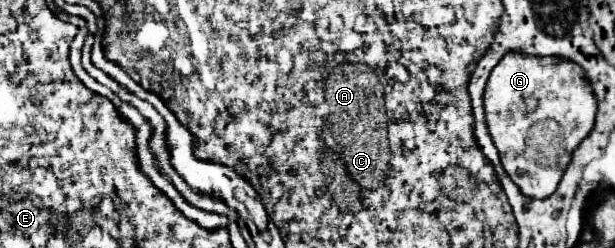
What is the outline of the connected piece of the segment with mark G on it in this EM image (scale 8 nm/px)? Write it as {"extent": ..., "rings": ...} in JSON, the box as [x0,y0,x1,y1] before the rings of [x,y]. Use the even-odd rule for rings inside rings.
{"extent":[484,52,596,198],"rings":[[[508,52],[494,66],[484,92],[486,122],[494,146],[500,152],[500,162],[522,194],[530,198],[548,198],[556,192],[574,148],[594,128],[596,108],[596,96],[584,76],[584,68],[572,64],[572,60],[564,60],[562,56],[524,56],[520,52]]]}

